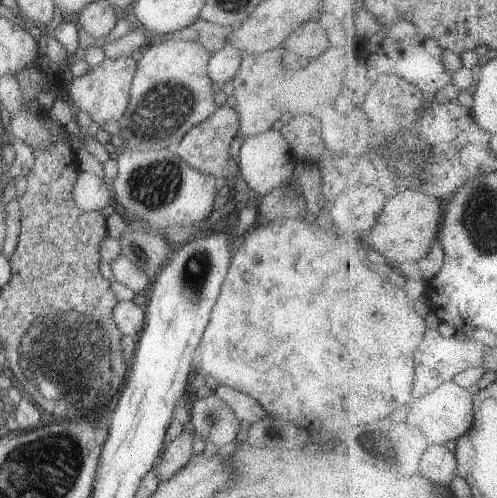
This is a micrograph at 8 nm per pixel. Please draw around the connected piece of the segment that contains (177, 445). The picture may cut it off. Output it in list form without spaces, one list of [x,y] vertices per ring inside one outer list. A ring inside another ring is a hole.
[[[182,431],[167,448],[164,448],[163,456],[155,464],[157,481],[171,477],[192,458],[193,436],[194,434]]]

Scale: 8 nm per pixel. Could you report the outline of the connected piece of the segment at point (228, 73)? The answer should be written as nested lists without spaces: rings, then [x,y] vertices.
[[[228,45],[211,54],[205,73],[216,89],[223,83],[232,80],[239,69],[240,56],[241,53]]]

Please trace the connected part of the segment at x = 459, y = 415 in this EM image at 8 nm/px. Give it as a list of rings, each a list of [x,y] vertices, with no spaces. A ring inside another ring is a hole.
[[[445,381],[434,392],[414,400],[406,414],[407,420],[421,431],[429,446],[459,442],[474,429],[476,423],[474,395],[456,381]]]

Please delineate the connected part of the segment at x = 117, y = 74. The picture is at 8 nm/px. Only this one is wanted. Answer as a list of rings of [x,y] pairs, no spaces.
[[[136,56],[106,58],[99,66],[91,66],[83,76],[73,77],[69,95],[79,111],[85,111],[94,123],[117,121],[124,113],[130,98],[130,83],[136,70]]]

